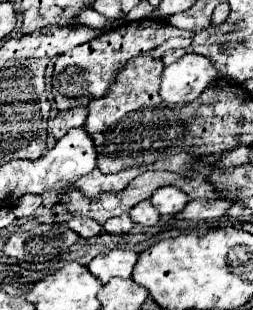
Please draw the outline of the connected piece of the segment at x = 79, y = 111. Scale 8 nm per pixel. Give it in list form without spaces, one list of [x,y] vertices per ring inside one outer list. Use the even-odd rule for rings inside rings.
[[[74,107],[74,109],[68,109],[68,111],[60,111],[54,117],[54,127],[52,127],[54,139],[64,137],[74,127],[82,127],[86,117],[88,117],[88,109],[86,107]]]

